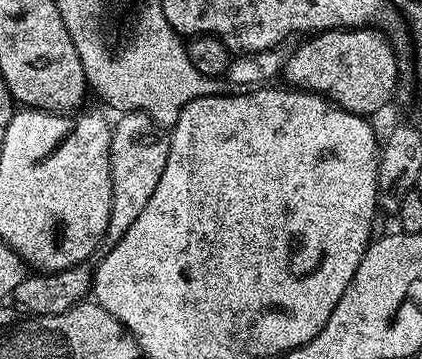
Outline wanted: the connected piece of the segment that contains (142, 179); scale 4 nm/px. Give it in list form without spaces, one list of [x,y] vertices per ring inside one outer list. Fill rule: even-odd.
[[[124,112],[118,117],[119,121],[114,121],[111,130],[111,149],[109,150],[109,166],[111,167],[111,185],[113,186],[113,198],[109,206],[109,227],[107,228],[107,235],[105,237],[108,245],[116,244],[123,235],[125,230],[129,230],[129,226],[133,226],[133,222],[137,222],[138,216],[141,215],[141,210],[145,210],[145,205],[149,203],[149,198],[153,198],[153,190],[157,190],[157,182],[161,182],[161,170],[165,170],[165,162],[169,158],[169,139],[166,135],[155,136],[157,126],[151,119],[143,112]]]

